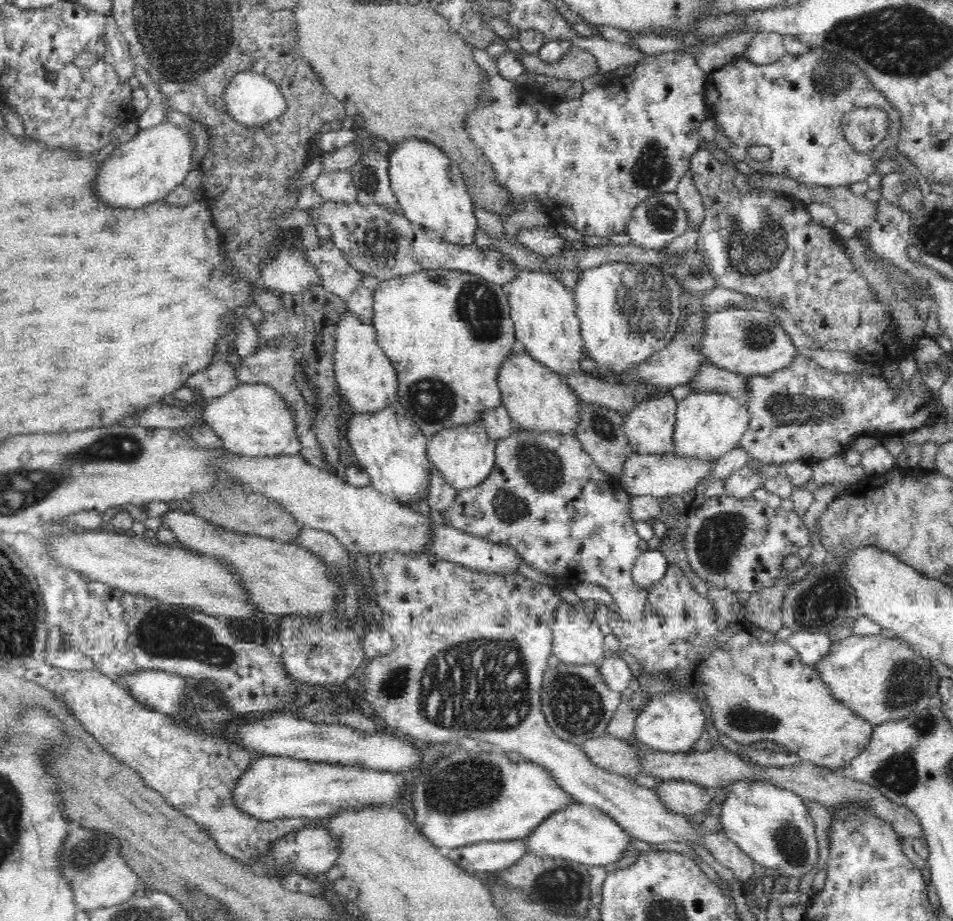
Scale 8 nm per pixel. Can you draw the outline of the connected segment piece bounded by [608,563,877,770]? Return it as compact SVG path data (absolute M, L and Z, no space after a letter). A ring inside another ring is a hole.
M670 563L668 565L668 570L666 570L666 576L664 576L660 582L652 584L647 592L648 606L646 606L646 614L644 614L644 618L642 618L640 622L624 622L618 614L618 609L615 603L612 602L608 605L608 624L612 629L612 633L620 638L621 649L634 656L640 664L640 667L642 667L642 670L646 673L650 675L652 675L652 673L665 674L667 677L670 677L672 681L676 681L676 685L680 685L683 690L690 691L696 699L698 699L698 692L702 690L704 698L712 709L711 723L712 731L715 735L724 734L724 736L728 736L736 743L742 745L749 745L765 740L777 742L778 744L782 744L782 746L786 746L788 751L798 754L798 756L804 761L809 761L819 767L838 770L841 770L842 767L844 767L844 764L850 763L851 760L854 760L856 756L860 756L860 754L868 748L868 744L870 744L870 740L872 740L872 734L874 734L874 729L877 728L877 725L871 724L871 722L865 720L862 716L859 716L859 714L853 712L843 700L834 696L831 686L821 678L821 675L817 670L802 663L796 651L794 651L786 641L778 640L775 633L762 630L755 624L746 620L726 621L719 618L718 615L716 615L714 606L712 606L710 600L708 600L708 597L704 594L698 593L696 589L692 587L692 584L678 565L672 565Z

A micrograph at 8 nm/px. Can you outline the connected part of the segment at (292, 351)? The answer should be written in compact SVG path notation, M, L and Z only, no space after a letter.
M286 333L275 339L270 339L262 345L256 354L242 357L238 366L236 366L236 373L240 375L240 381L244 383L264 383L275 388L291 408L294 419L296 419L296 431L302 437L311 429L313 420L312 407L306 406L306 399L304 399L304 395L302 395L300 387L298 387L298 379L296 379L296 366L299 366L296 358L303 350L301 340L299 340L298 335L292 335L292 333Z

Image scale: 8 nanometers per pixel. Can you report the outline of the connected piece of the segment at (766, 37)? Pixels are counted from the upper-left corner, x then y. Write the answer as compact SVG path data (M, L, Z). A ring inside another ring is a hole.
M757 31L739 58L754 66L766 66L780 60L786 53L783 35L777 32Z

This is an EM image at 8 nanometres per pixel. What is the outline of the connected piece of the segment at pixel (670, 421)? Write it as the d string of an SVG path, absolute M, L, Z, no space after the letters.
M670 393L638 404L624 420L624 431L637 454L674 455L678 403Z

